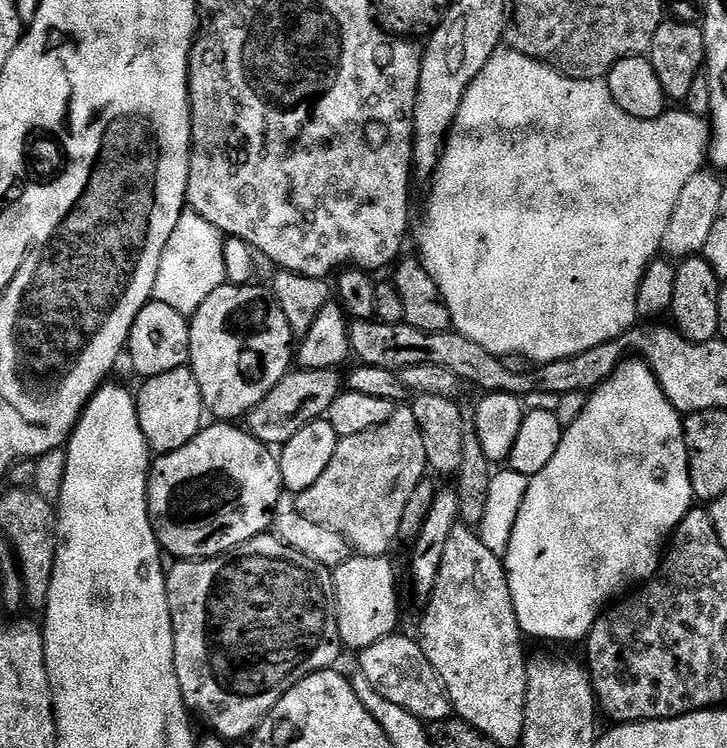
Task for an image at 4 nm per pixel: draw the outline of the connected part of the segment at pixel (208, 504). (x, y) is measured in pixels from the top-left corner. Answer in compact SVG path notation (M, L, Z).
M232 422L209 423L182 450L165 452L151 461L150 522L161 549L177 561L225 556L273 527L284 492L280 461L251 432L236 427L240 426Z

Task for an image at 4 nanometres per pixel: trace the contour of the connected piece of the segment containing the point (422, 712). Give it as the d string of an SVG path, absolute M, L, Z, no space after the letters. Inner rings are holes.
M393 634L382 638L382 642L374 642L374 646L365 648L359 653L360 672L363 683L370 685L386 702L394 702L394 706L402 706L402 710L410 710L419 720L431 722L447 720L450 716L448 697L440 687L440 679L424 656L419 643L408 636Z

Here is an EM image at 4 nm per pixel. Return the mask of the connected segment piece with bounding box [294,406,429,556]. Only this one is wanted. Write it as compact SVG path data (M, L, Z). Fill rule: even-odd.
M397 407L396 412L390 414L390 422L382 422L382 426L376 426L374 430L340 437L338 450L334 450L334 458L330 458L330 466L326 466L318 482L295 497L295 512L317 526L334 530L334 534L342 537L358 556L388 556L391 553L392 543L401 539L400 527L406 506L414 490L425 483L424 472L429 471L426 450L422 446L422 430L418 430L418 421L414 419L411 407L403 407Z

